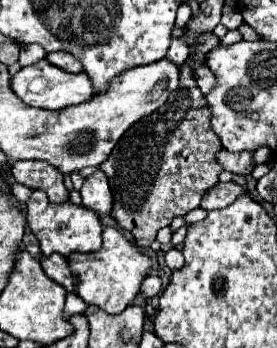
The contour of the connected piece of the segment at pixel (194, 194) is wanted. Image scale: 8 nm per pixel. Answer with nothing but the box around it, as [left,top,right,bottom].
[99,34,223,248]

